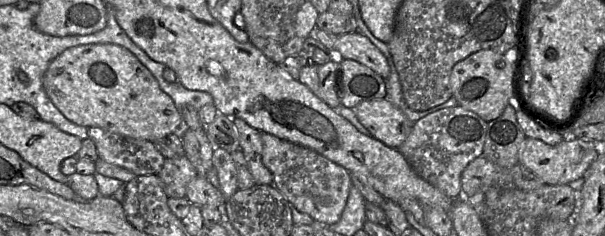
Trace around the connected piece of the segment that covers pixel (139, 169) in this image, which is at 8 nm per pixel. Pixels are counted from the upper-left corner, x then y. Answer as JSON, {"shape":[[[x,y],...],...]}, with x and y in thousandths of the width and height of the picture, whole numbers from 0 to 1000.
{"shape":[[[162,538],[145,542],[165,674],[217,725],[225,746],[260,742],[273,669],[250,597],[185,564]]]}

